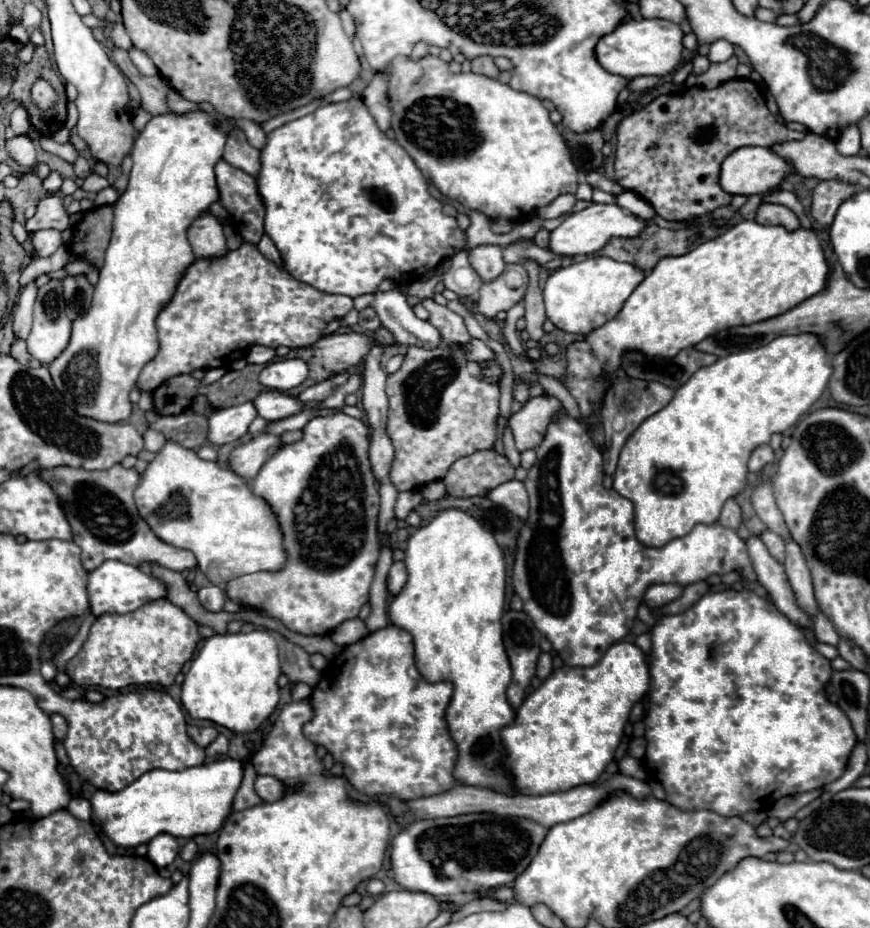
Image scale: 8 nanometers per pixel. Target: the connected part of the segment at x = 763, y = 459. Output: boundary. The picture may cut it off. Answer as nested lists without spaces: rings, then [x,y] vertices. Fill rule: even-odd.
[[[761,445],[761,447],[757,447],[757,449],[751,453],[751,459],[749,459],[749,471],[759,473],[759,471],[763,471],[763,467],[771,465],[773,461],[775,461],[773,449],[771,449],[769,445]]]

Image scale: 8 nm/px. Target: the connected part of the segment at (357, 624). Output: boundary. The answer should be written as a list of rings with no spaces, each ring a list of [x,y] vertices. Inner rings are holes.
[[[355,619],[355,621],[345,621],[341,623],[337,629],[331,631],[331,639],[339,645],[339,647],[347,647],[351,643],[357,643],[359,639],[363,639],[367,635],[367,627],[361,619]]]

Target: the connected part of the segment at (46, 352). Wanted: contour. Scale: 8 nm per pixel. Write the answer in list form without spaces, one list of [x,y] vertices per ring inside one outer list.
[[[51,279],[39,287],[33,311],[33,327],[27,337],[27,351],[43,365],[51,363],[67,347],[71,337],[71,321],[65,315],[63,283]]]

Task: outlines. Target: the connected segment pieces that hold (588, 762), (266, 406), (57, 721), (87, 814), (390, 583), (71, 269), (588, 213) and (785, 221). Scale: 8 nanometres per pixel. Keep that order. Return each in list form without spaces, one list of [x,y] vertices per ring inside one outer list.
[[[619,641],[607,649],[601,661],[593,667],[561,667],[535,689],[523,705],[517,709],[515,721],[501,729],[501,741],[505,747],[503,767],[513,775],[513,785],[519,793],[543,795],[555,791],[567,791],[577,785],[593,783],[605,771],[615,757],[615,749],[623,737],[625,721],[631,707],[649,689],[649,669],[639,647],[627,641]]]
[[[265,391],[255,401],[257,413],[267,421],[279,421],[303,411],[305,403],[299,397],[283,395],[281,391]]]
[[[51,715],[51,723],[53,723],[53,733],[57,741],[63,741],[67,737],[67,721],[63,715]]]
[[[73,797],[71,803],[69,803],[69,807],[67,807],[67,811],[71,815],[75,815],[77,819],[81,819],[81,821],[93,823],[91,821],[91,801],[85,799],[85,797]]]
[[[403,561],[393,563],[391,569],[389,569],[389,575],[387,575],[387,589],[389,589],[393,595],[397,595],[397,593],[403,589],[405,581],[407,581],[405,563],[403,563]]]
[[[79,259],[75,262],[68,263],[64,269],[67,275],[75,276],[90,273],[93,270],[93,267],[84,259]]]
[[[593,203],[591,207],[569,215],[555,231],[551,231],[551,239],[549,239],[549,249],[557,255],[591,255],[601,251],[607,241],[619,237],[619,239],[633,239],[639,237],[647,227],[647,221],[633,215],[633,213],[625,213],[623,207],[619,207],[617,203],[611,205],[599,205]]]
[[[763,203],[757,211],[755,221],[761,225],[781,225],[787,231],[801,229],[799,217],[791,209],[787,209],[785,205],[777,205],[777,203]]]

